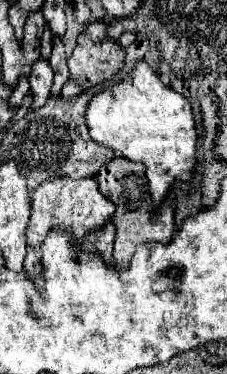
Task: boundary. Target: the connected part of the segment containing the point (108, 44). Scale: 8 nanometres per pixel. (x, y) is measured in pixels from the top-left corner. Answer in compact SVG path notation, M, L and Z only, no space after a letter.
M102 20L90 24L80 36L78 36L78 44L72 52L72 56L68 58L68 68L70 68L70 76L68 76L68 82L64 84L62 88L62 94L66 98L72 98L72 96L78 96L82 90L86 88L92 88L104 80L110 80L120 68L122 68L122 62L124 62L124 50L112 40L106 36L106 26Z

